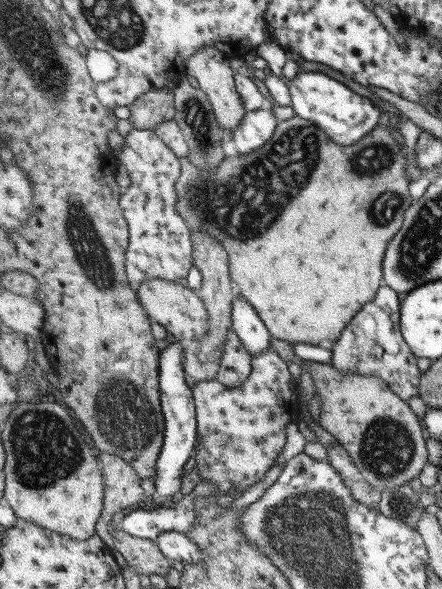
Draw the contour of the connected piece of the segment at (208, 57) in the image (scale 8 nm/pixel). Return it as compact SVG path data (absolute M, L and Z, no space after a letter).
M202 46L196 52L196 55L188 58L186 62L187 75L196 79L199 88L208 94L222 129L226 128L226 130L234 133L234 130L242 123L242 120L245 120L247 112L244 103L242 103L242 97L237 91L236 73L232 70L230 57L224 52L217 50L214 46Z

